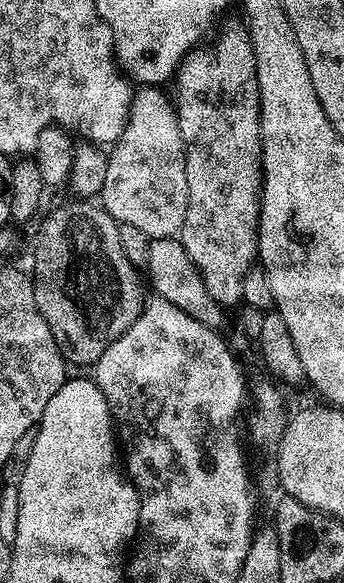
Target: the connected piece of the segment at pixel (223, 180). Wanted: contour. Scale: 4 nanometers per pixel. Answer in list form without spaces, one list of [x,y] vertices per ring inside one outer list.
[[[247,28],[224,29],[209,49],[204,48],[193,49],[177,69],[174,78],[174,104],[184,140],[188,188],[186,219],[180,228],[178,240],[186,247],[190,259],[194,259],[210,295],[214,295],[220,305],[231,307],[243,302],[244,277],[254,268],[258,257],[260,191],[264,183],[258,71]]]

